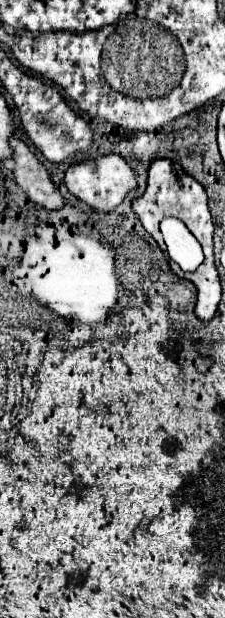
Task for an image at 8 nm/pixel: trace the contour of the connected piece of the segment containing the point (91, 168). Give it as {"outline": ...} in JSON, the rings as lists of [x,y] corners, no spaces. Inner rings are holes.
{"outline":[[[109,154],[109,156],[97,156],[95,160],[89,160],[89,162],[71,164],[69,170],[65,172],[65,186],[67,186],[69,194],[73,194],[81,202],[85,202],[93,212],[109,214],[123,202],[123,198],[131,190],[137,188],[137,180],[133,176],[133,170],[121,156]]]}

